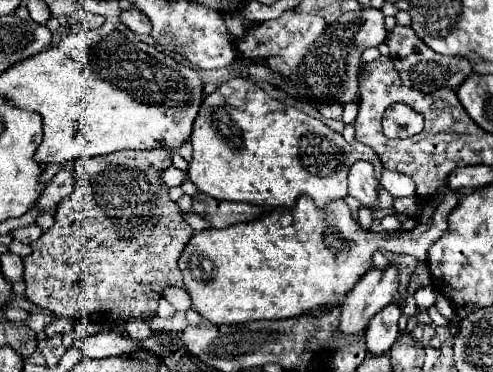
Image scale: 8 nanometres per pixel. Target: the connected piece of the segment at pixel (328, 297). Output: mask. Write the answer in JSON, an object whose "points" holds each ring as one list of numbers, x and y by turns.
{"points":[[300,196,292,206,294,224,282,228,278,218,282,210,274,208,252,222,240,222,228,228,208,228,196,232,186,244,178,258,178,268,182,270,184,288,192,298,192,308,212,324,242,324,250,320,284,320,304,312,314,312,320,308,330,308,344,300,352,286,362,278,362,274,372,266,372,254,380,248,392,252,406,252,418,260,426,260,428,248,444,234,448,228,448,204,438,204,428,224,418,224,410,232,376,234,364,232,352,218,346,198,328,202,328,206,318,208,312,198]]}

